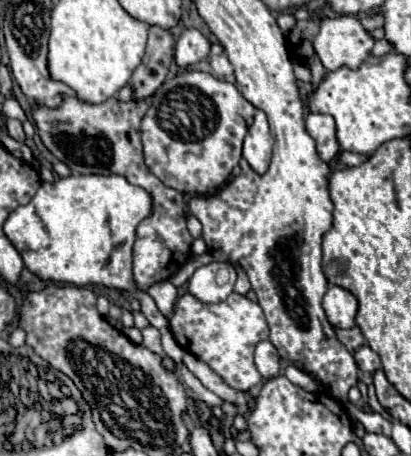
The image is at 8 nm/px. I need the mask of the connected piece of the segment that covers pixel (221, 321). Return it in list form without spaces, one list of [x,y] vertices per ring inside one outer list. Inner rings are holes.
[[[232,292],[224,302],[206,304],[198,302],[192,294],[178,298],[174,314],[170,318],[170,330],[180,346],[208,362],[216,374],[220,374],[228,386],[236,390],[250,390],[262,376],[254,364],[254,346],[268,338],[268,324],[258,302],[248,296]]]

